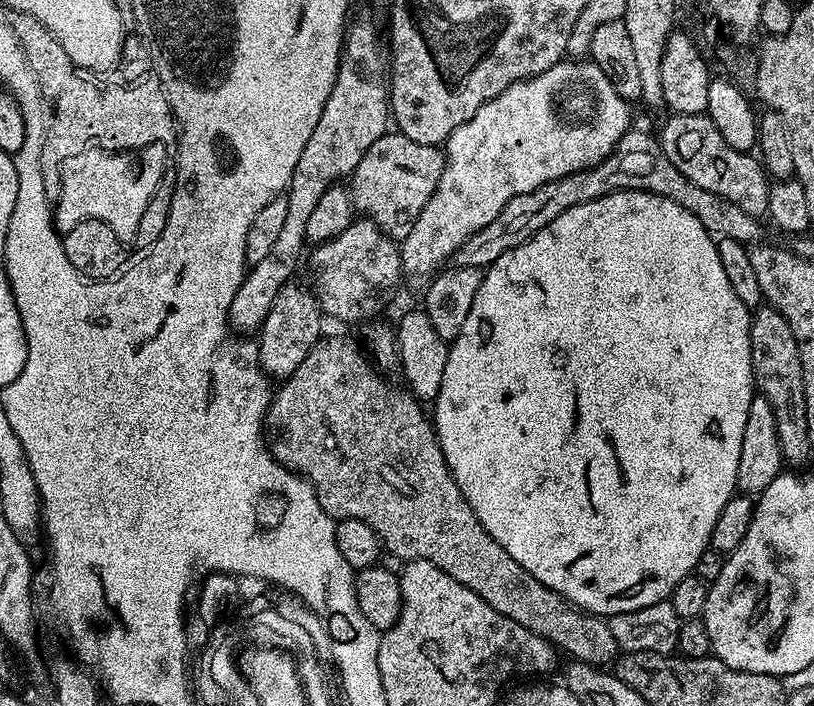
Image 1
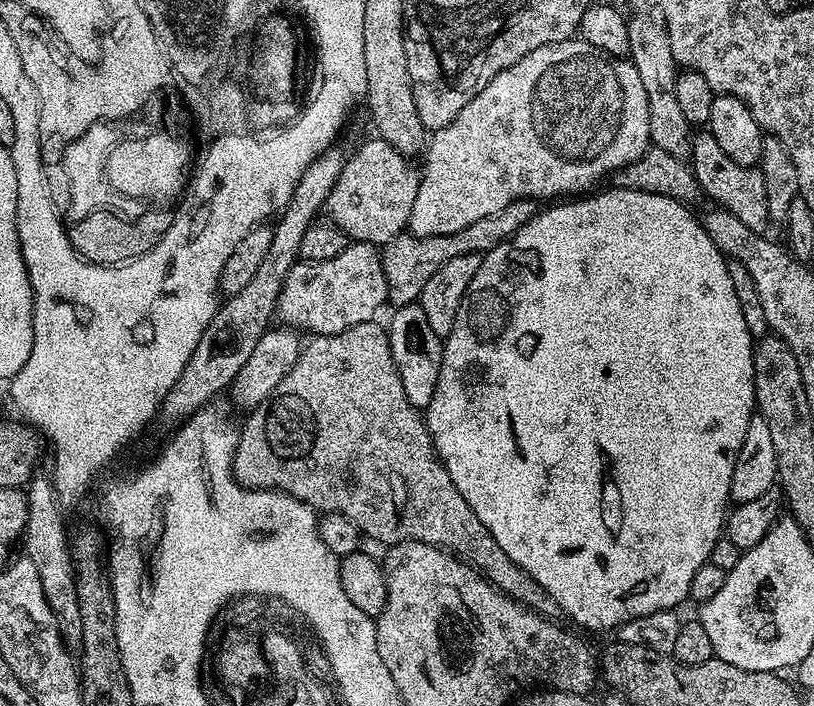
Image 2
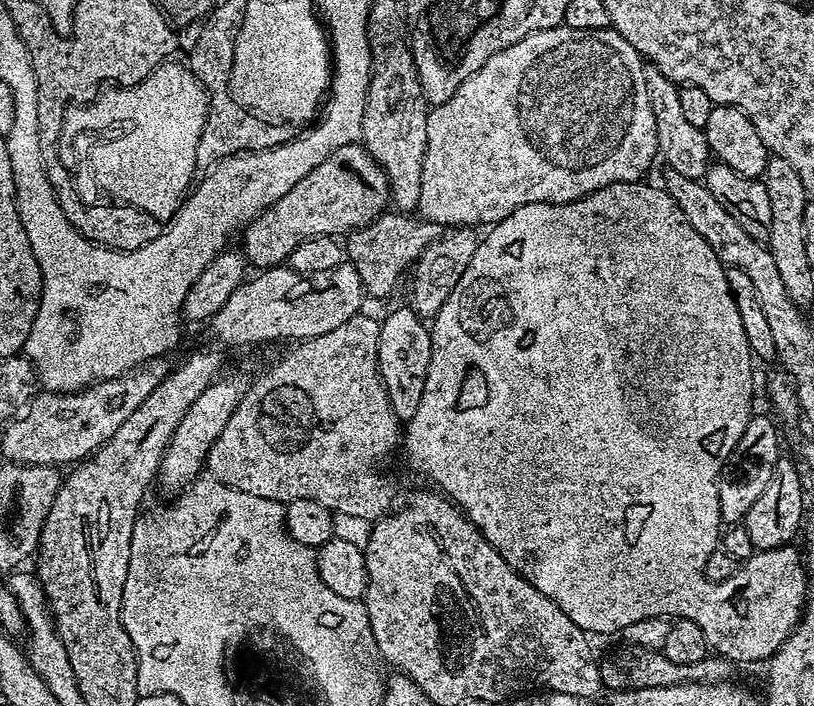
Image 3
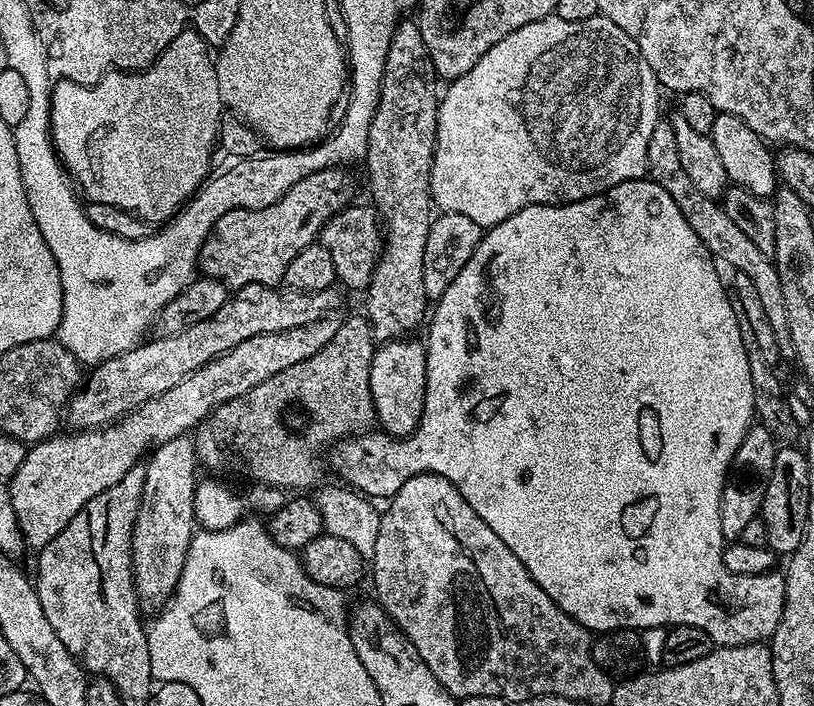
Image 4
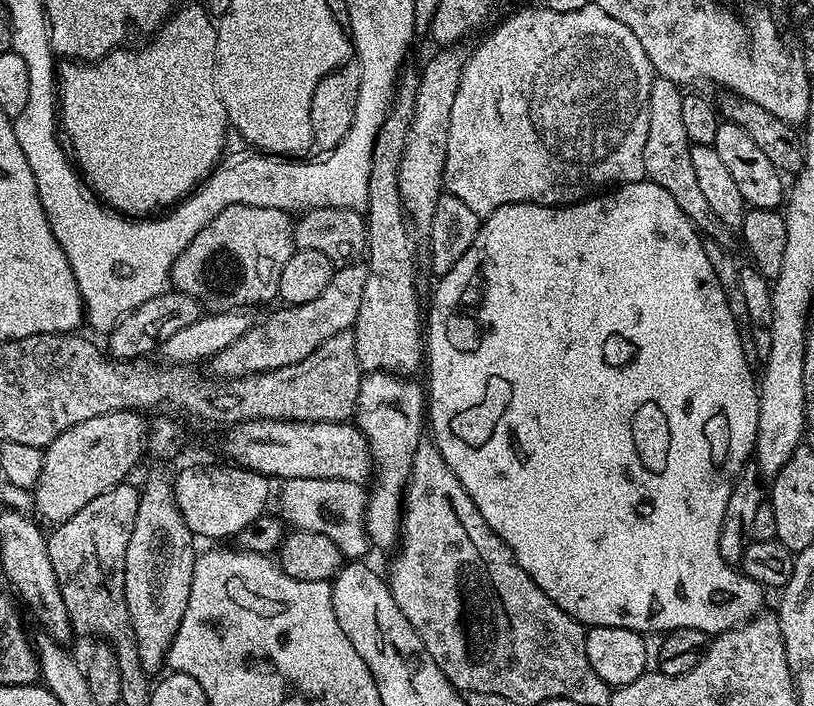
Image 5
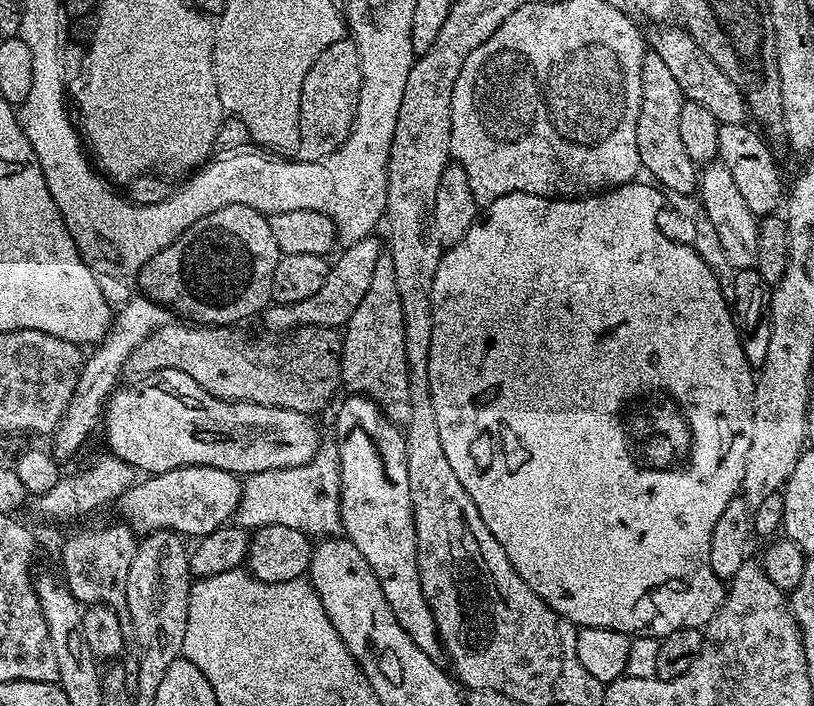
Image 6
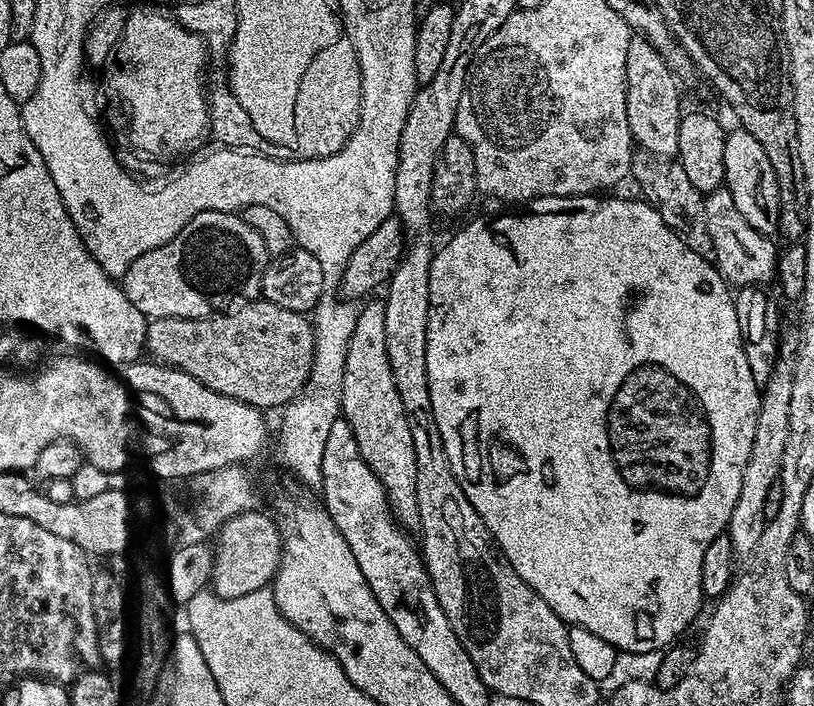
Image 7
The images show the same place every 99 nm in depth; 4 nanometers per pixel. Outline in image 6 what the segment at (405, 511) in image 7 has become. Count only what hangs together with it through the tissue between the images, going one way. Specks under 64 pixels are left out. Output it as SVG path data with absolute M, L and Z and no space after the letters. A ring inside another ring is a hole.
M381 255L378 266L374 266L374 279L370 290L358 302L358 310L342 329L344 346L340 355L340 378L349 393L370 398L393 424L407 425L410 418L410 374L406 362L406 330L402 318L402 298L398 296L398 278L394 274L392 257Z

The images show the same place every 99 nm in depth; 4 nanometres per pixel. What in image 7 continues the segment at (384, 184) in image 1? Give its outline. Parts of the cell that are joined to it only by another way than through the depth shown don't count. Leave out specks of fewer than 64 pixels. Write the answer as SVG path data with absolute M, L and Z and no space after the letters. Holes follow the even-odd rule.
M210 210L194 214L194 218L190 218L190 222L186 222L182 230L170 238L170 242L134 258L134 262L130 262L130 270L126 270L122 277L122 287L126 298L130 298L134 307L148 320L206 318L229 311L237 302L261 299L262 278L269 259L266 242L262 242L254 226L244 221L243 215Z

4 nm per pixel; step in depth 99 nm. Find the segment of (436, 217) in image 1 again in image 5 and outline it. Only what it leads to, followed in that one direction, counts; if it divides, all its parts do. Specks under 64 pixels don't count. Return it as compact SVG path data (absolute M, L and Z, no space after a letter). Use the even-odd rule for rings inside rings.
M589 2L582 10L570 10L570 14L558 14L543 6L524 8L504 20L480 45L471 49L458 82L458 94L454 94L454 106L450 110L450 138L446 142L446 166L444 167L444 187L447 195L462 198L470 210L480 217L489 216L498 206L507 204L547 204L563 206L587 200L601 190L611 189L621 184L633 184L645 179L644 151L646 150L646 130L648 129L648 103L650 86L654 79L652 63L642 50L642 42L634 38L618 18L610 18L602 10Z

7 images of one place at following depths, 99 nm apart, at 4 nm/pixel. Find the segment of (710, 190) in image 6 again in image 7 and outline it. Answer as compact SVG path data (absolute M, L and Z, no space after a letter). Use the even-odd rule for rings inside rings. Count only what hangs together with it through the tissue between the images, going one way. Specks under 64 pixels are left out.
M721 186L715 192L704 197L707 229L710 241L713 242L713 254L716 269L723 280L737 289L753 286L768 286L773 283L776 274L778 248L775 248L773 237L764 236L746 218L742 218L738 206L734 206L734 198L728 193L727 187Z

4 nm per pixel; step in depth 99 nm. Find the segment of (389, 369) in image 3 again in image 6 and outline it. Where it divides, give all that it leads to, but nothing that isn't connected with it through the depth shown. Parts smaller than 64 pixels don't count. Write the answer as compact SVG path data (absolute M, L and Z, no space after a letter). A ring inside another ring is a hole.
M348 394L345 397L344 401L342 401L343 399L339 401L341 404L340 409L336 412L336 433L334 433L340 450L340 513L342 514L343 535L350 542L354 542L354 546L358 546L358 551L362 553L362 558L366 558L366 562L370 562L370 570L374 570L374 578L378 578L378 586L382 586L382 594L386 594L386 602L390 602L390 610L394 610L394 618L398 618L398 626L402 626L402 630L406 630L406 634L410 634L410 638L414 638L414 646L418 646L418 650L422 650L422 654L426 654L431 660L443 661L446 653L440 642L440 631L434 620L434 614L426 602L426 594L422 592L422 582L418 572L418 534L414 526L414 506L410 498L410 474L406 466L406 438L401 425L393 424L391 420L385 418L383 412L370 398L355 394Z

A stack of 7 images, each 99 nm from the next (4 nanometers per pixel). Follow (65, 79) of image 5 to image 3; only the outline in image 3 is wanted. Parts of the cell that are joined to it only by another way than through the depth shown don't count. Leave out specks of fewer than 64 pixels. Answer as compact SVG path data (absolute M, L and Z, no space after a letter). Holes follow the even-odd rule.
M172 63L160 64L142 82L109 87L101 91L95 100L69 107L64 114L64 127L58 132L60 155L64 158L69 157L71 144L79 136L84 136L87 132L97 136L104 143L92 152L92 172L96 175L97 182L112 195L109 197L113 201L136 207L163 222L171 221L185 207L194 184L192 175L196 172L196 159L201 159L202 141L210 124L207 89L200 84L199 78L192 73L187 63Z

